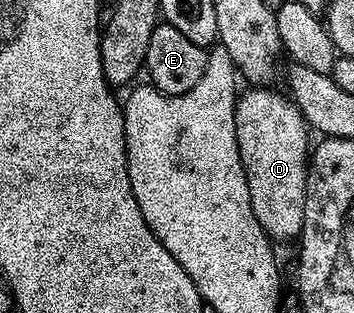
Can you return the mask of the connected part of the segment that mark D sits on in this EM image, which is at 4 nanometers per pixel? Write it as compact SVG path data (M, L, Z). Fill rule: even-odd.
M269 87L242 92L236 107L236 142L244 163L252 211L270 240L296 240L306 211L306 175L311 153L309 128L292 100Z

